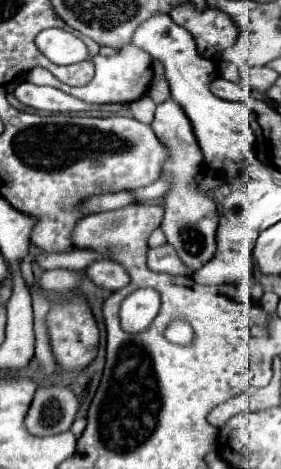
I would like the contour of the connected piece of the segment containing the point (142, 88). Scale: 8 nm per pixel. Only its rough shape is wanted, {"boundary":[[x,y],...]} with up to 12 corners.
{"boundary":[[126,45],[94,57],[84,87],[34,67],[26,81],[50,85],[86,103],[132,103],[146,95],[152,57]]}

